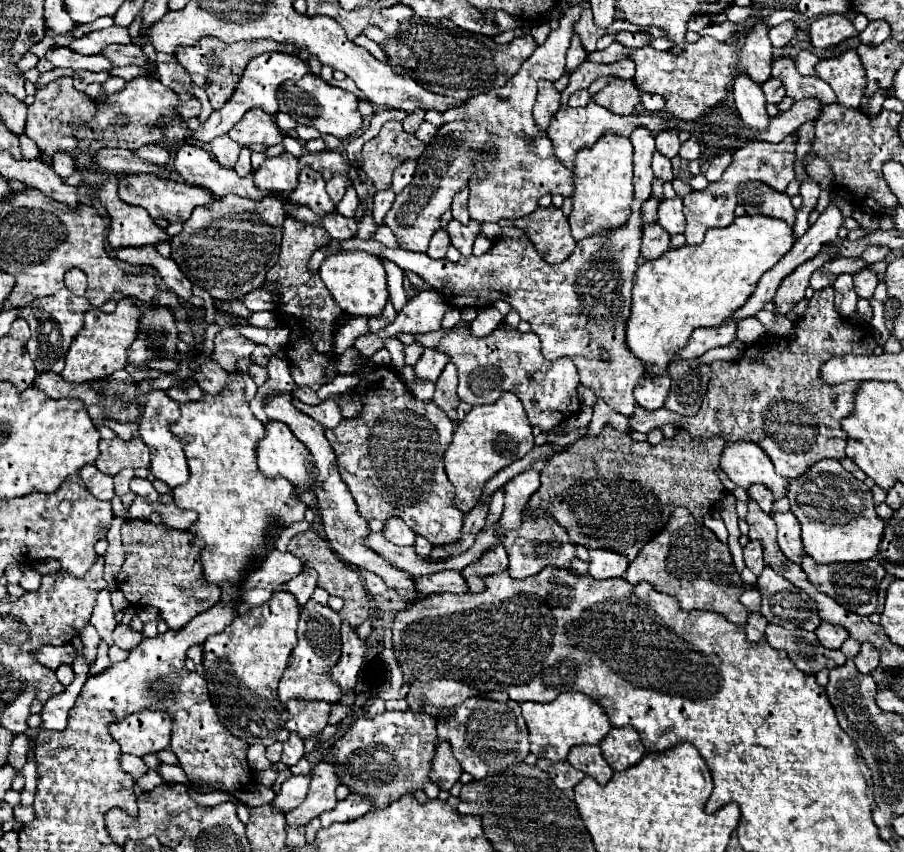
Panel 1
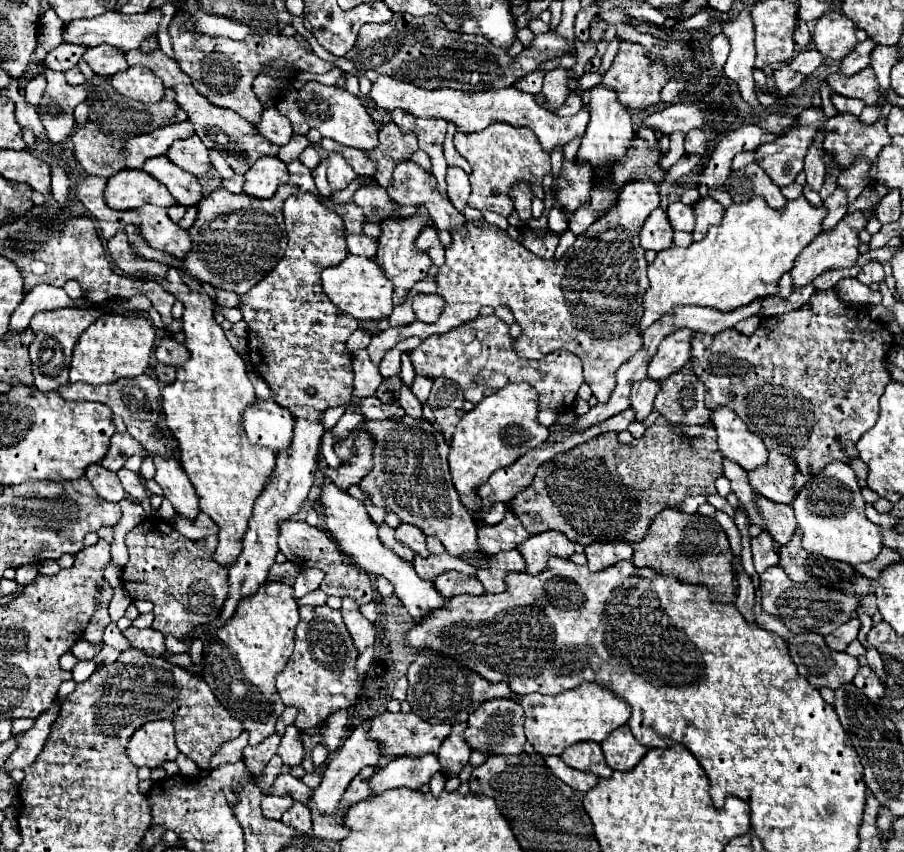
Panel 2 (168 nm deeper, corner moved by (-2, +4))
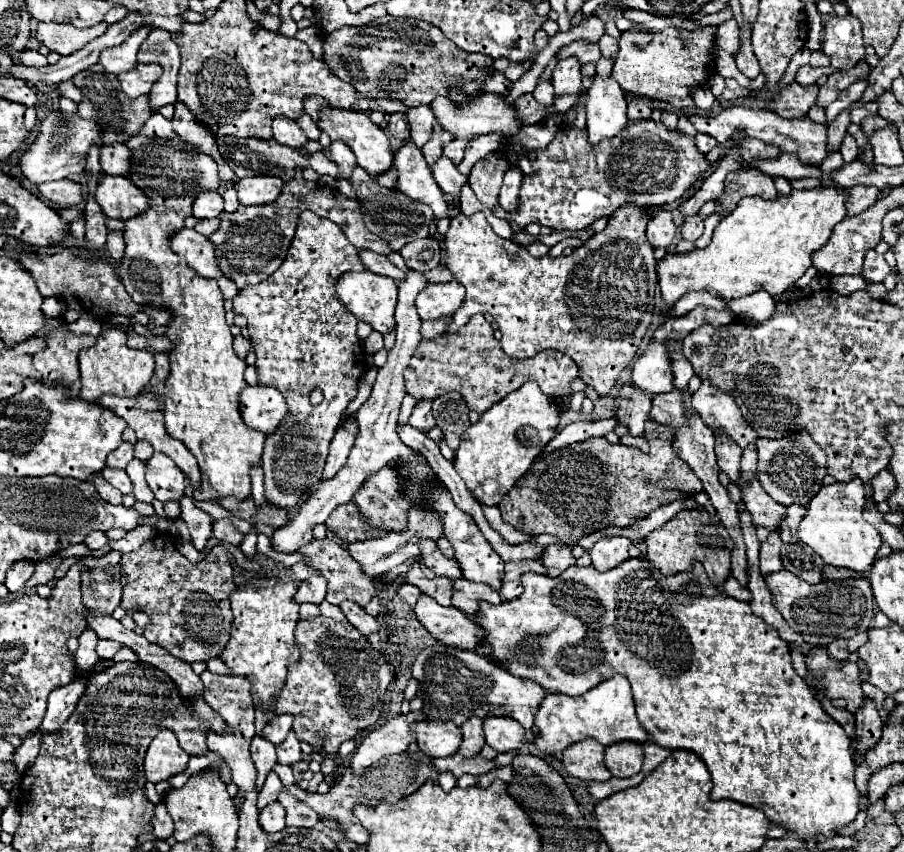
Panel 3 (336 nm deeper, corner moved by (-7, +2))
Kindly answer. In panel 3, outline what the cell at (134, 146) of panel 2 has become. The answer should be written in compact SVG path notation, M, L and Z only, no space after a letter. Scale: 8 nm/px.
M113 142L101 148L101 170L111 176L127 176L131 170L131 150L127 144Z

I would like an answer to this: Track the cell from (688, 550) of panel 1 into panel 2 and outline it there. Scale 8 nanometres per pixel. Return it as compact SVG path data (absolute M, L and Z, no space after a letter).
M662 510L652 520L648 534L634 546L634 564L650 566L662 574L674 574L688 584L706 584L712 600L734 602L732 550L722 526L708 516L684 514L680 510Z

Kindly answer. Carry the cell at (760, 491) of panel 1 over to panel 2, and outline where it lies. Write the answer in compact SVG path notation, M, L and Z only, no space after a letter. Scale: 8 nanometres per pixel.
M768 450L766 464L752 470L748 474L748 482L768 500L790 504L798 494L794 488L794 474L798 474L798 468L790 456Z

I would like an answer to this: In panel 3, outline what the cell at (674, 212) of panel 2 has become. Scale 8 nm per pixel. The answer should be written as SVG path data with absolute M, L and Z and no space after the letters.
M693 214L689 218L685 218L683 226L681 226L681 236L685 240L697 240L703 234L703 218L699 214Z

